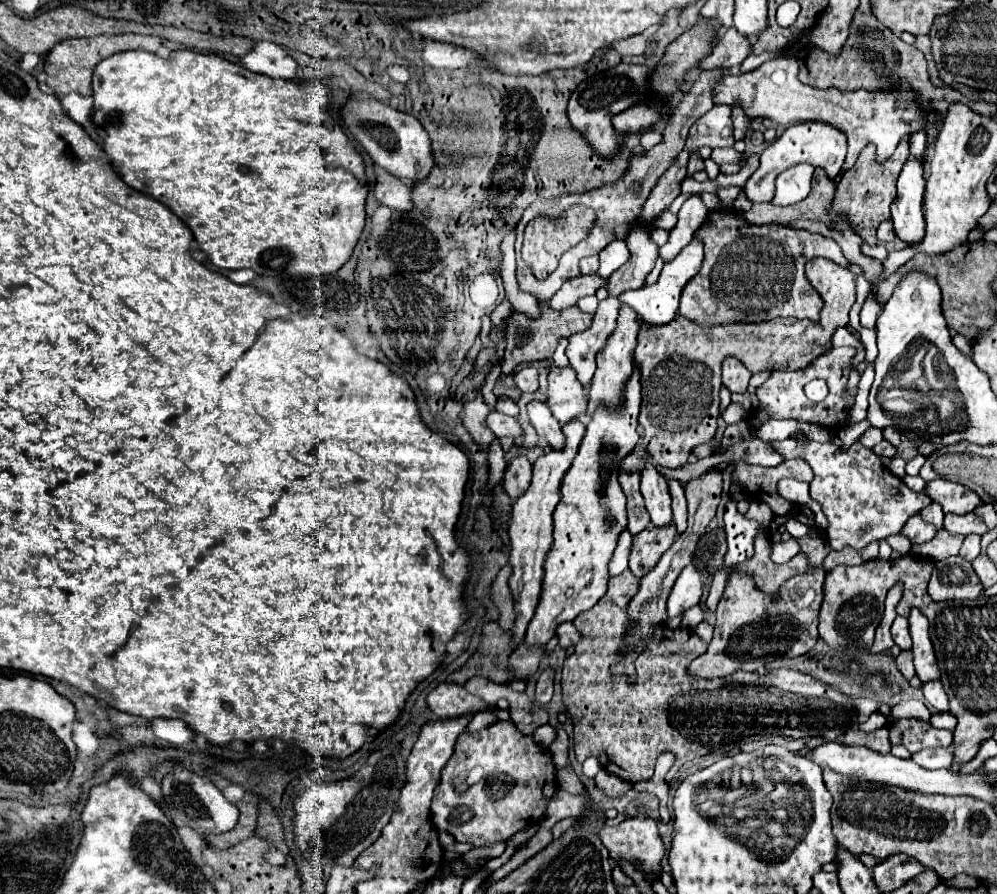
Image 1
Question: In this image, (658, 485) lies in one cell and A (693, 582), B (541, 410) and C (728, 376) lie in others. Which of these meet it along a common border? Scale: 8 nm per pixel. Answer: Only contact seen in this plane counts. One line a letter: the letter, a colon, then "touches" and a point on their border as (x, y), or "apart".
A: apart
B: apart
C: apart

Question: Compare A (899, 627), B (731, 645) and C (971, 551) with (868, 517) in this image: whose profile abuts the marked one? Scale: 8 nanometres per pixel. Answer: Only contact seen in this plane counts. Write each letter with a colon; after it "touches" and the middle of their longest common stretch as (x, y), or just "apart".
A: apart
B: touches (827, 541)
C: apart

